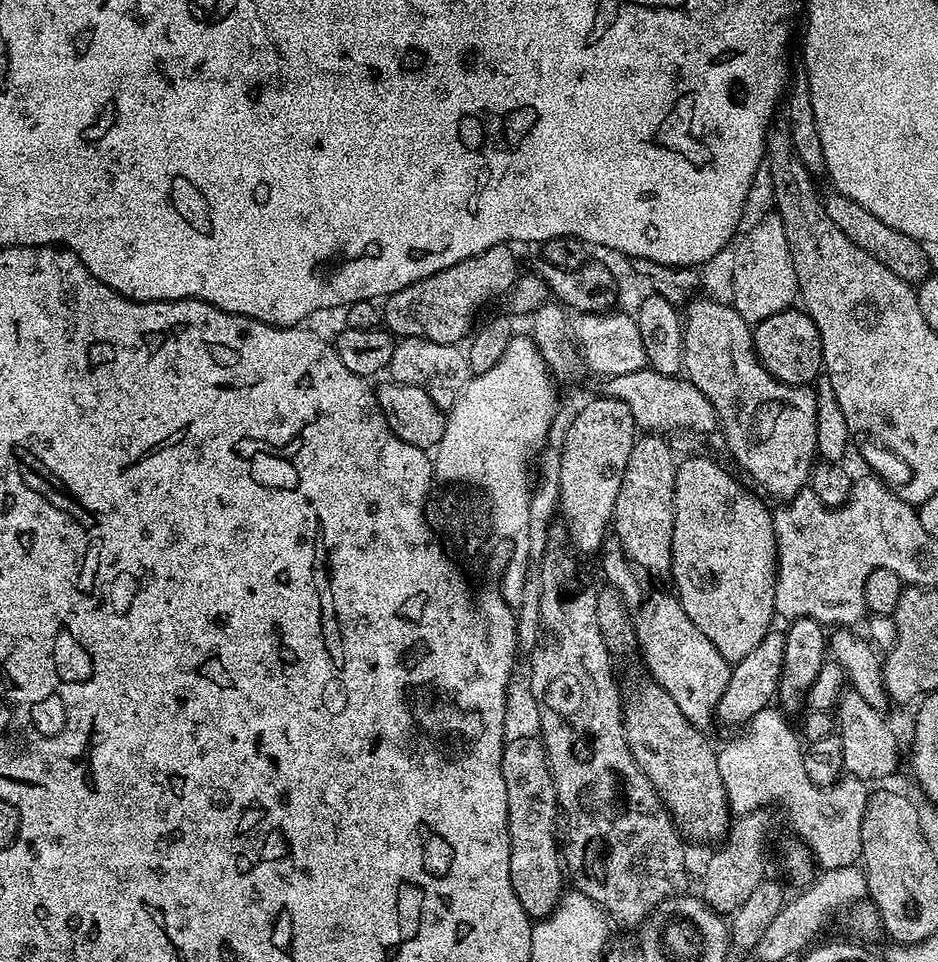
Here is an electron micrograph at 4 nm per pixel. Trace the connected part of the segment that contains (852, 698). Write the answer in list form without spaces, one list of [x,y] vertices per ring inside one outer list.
[[[848,690],[840,697],[834,709],[834,724],[842,742],[842,758],[847,771],[865,782],[880,780],[883,776],[892,776],[900,764],[900,744],[896,741],[896,732],[888,725],[885,713],[872,708],[870,702],[862,699],[862,694]]]

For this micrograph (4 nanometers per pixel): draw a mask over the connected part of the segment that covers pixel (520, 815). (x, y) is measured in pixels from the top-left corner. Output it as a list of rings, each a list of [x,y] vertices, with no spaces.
[[[516,734],[505,743],[502,778],[506,778],[506,806],[510,834],[510,882],[522,910],[529,918],[551,914],[566,892],[561,847],[558,845],[558,807],[554,779],[543,740],[532,734]]]

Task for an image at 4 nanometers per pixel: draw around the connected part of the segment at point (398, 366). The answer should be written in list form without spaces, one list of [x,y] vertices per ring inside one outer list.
[[[413,336],[396,340],[394,358],[390,358],[387,371],[392,372],[391,379],[397,384],[409,384],[418,386],[418,390],[426,390],[426,394],[430,394],[430,398],[434,398],[434,402],[442,410],[450,410],[456,405],[456,400],[470,379],[468,358],[463,347],[439,344]]]

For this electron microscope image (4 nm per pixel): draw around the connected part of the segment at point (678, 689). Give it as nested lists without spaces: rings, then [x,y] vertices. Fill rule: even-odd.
[[[609,543],[600,558],[600,568],[608,579],[605,581],[624,597],[624,607],[629,613],[635,614],[636,643],[639,655],[644,655],[643,667],[647,675],[657,680],[662,690],[674,698],[678,710],[686,714],[695,728],[707,729],[707,724],[713,723],[714,709],[722,698],[722,690],[726,690],[726,682],[730,682],[730,662],[722,658],[722,654],[718,654],[718,646],[714,646],[714,642],[710,642],[710,638],[706,638],[706,634],[690,622],[686,610],[682,610],[679,599],[671,591],[656,592],[648,600],[644,584],[640,581],[641,573],[619,543]]]

